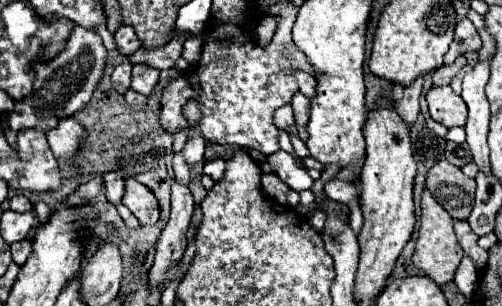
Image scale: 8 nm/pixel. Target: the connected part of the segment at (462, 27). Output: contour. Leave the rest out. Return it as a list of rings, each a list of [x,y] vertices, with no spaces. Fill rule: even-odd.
[[[460,19],[458,25],[456,25],[456,31],[454,31],[454,41],[448,49],[448,53],[444,55],[444,65],[450,65],[454,63],[456,57],[468,53],[468,51],[478,51],[482,47],[482,39],[476,31],[476,27],[472,25],[470,19]]]

